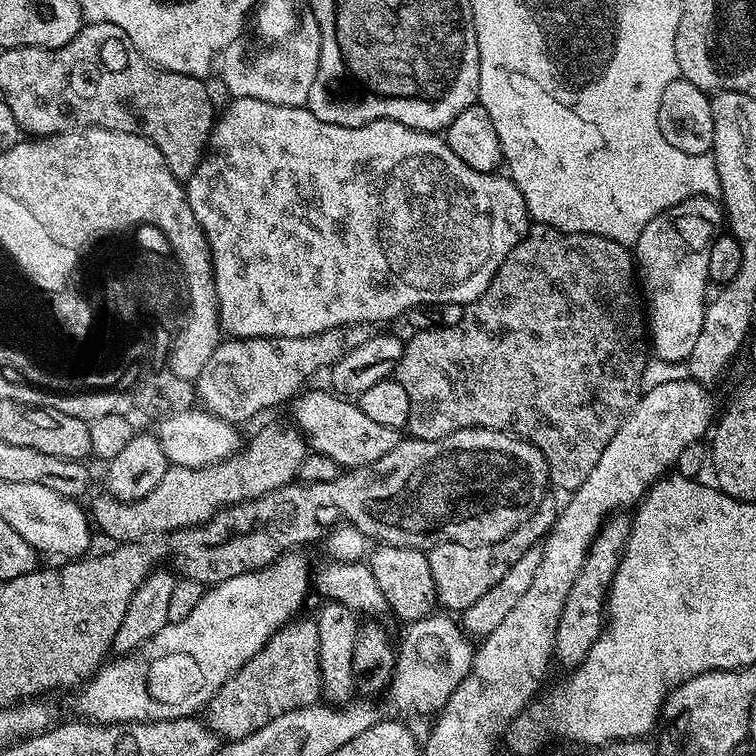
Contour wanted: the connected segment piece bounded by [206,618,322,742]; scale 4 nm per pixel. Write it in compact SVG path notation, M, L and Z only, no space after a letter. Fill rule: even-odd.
M297 618L275 632L239 670L216 691L206 705L206 723L217 737L231 742L274 722L290 710L317 703L322 696L320 647L315 619Z

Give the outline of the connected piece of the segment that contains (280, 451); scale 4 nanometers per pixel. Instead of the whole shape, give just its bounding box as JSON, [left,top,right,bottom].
[90,423,310,542]

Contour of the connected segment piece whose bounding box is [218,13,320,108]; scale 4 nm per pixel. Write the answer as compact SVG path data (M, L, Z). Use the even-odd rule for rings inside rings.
M311 13L304 18L304 27L291 43L281 48L272 47L267 55L247 58L241 54L228 54L223 57L218 72L224 75L224 84L233 97L249 96L262 102L291 108L305 107L310 98L310 86L318 74L320 61L320 31L318 22ZM221 67L221 68L220 68Z

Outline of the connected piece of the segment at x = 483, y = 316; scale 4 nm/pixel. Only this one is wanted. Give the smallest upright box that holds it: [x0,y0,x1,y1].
[394,223,650,494]

